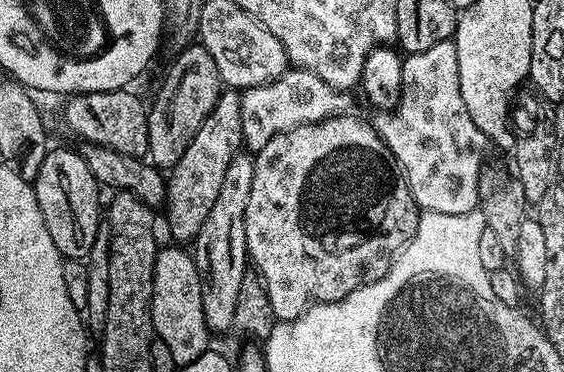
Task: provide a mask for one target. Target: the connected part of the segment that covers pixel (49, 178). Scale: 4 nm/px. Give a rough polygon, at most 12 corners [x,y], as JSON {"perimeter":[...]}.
{"perimeter":[[48,149],[33,185],[64,259],[101,229],[101,183],[75,150]]}

